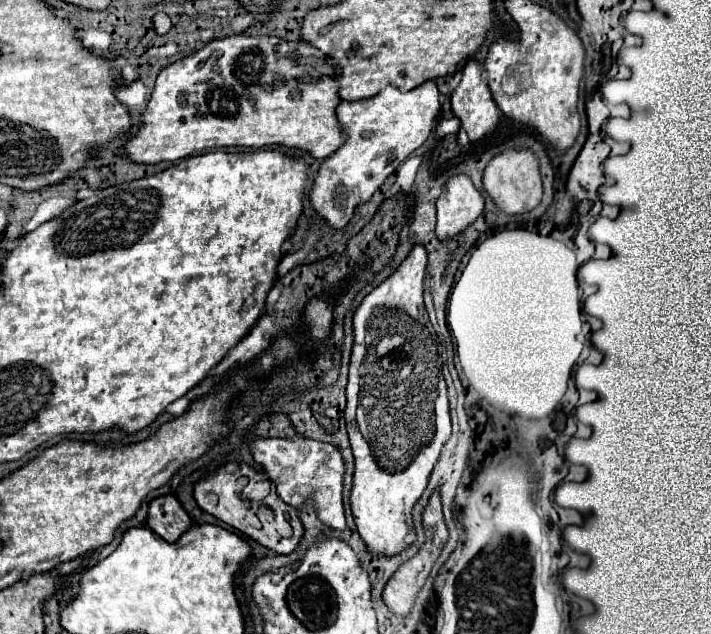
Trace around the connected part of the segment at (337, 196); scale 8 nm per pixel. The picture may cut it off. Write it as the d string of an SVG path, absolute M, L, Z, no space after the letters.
M424 81L410 91L400 91L394 89L394 85L388 85L370 99L342 101L336 111L348 141L322 163L310 201L328 225L342 229L352 219L354 209L368 201L386 177L428 139L442 111L442 103L436 81Z

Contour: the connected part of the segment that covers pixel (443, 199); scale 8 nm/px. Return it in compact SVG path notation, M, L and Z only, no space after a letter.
M456 175L442 187L442 193L436 201L436 209L438 239L454 239L478 219L484 209L484 197L466 175Z

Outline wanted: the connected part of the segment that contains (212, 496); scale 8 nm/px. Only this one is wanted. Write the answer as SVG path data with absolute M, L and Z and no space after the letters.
M220 471L220 473L216 473L216 475L210 475L210 477L202 479L200 483L196 483L194 497L196 497L198 505L200 505L204 511L212 513L212 515L218 517L220 521L228 523L230 527L238 529L240 533L248 535L250 539L258 541L260 545L264 545L264 547L268 547L268 549L272 549L272 551L276 551L276 553L282 553L282 555L292 553L292 551L298 547L298 543L300 543L300 539L302 539L302 535L304 535L304 527L302 527L302 523L300 523L300 519L298 519L298 515L296 515L296 509L292 509L292 507L282 507L282 521L286 521L286 523L292 527L292 535L290 535L290 537L282 537L282 535L276 531L276 521L274 521L274 517L270 515L270 513L274 513L274 511L270 511L270 509L264 511L264 503L262 503L262 501L252 501L252 499L248 499L248 497L244 495L244 483L240 481L240 477L238 477L238 479L234 477L234 471Z

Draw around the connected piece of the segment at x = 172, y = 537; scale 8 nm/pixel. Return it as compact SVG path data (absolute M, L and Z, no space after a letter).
M174 495L152 499L146 523L156 535L162 535L166 541L178 541L182 537L182 531L190 529L190 517Z

